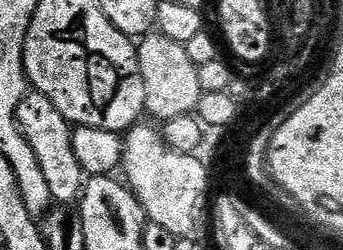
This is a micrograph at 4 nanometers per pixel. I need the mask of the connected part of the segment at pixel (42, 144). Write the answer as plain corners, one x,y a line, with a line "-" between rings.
30,91
19,103
17,123
27,143
31,143
31,151
35,151
35,159
39,159
39,168
43,171
43,179
47,179
47,187
51,187
54,202
61,207
72,206
82,196
87,174
79,167
79,159
75,159
71,122
61,114
59,107
55,107
55,103
51,103
51,99
47,99
47,95

